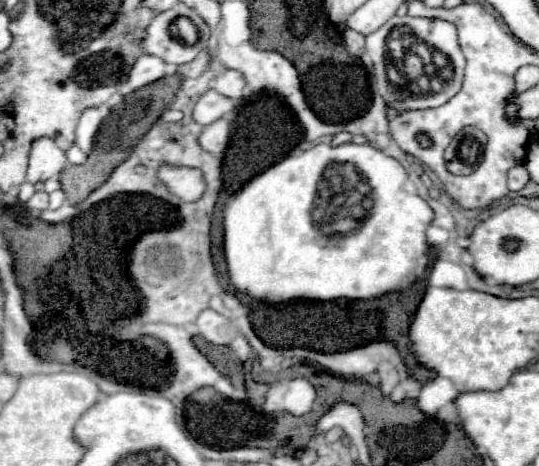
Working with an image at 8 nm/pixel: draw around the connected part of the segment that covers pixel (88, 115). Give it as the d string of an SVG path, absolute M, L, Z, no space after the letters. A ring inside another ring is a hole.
M98 107L96 109L86 109L80 117L80 123L78 123L78 129L76 129L76 145L86 155L90 155L90 151L92 151L94 137L96 137L96 131L98 131L102 119L104 119L104 113Z

